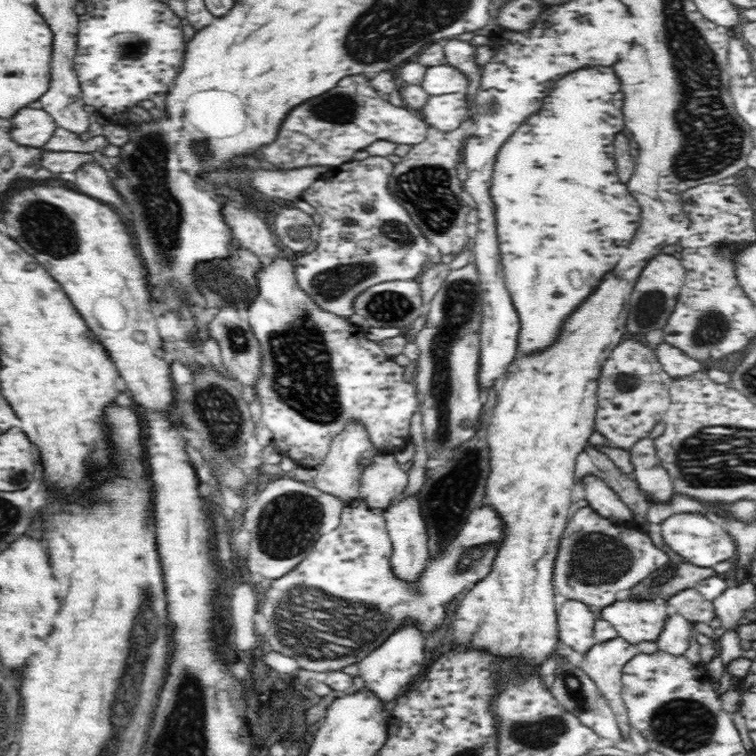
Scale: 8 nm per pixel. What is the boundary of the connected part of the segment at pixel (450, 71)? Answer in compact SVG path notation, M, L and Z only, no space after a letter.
M448 65L426 67L420 87L428 96L442 96L443 94L462 93L466 88L466 77L458 69Z

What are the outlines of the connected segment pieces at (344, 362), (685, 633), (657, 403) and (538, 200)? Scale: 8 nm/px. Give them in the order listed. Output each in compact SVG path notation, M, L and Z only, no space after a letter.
M284 248L280 251L282 254L275 259L262 260L264 266L257 272L259 293L244 312L261 346L262 374L257 382L257 395L261 400L262 420L274 434L272 445L298 467L317 467L345 426L358 423L366 429L378 454L391 454L396 448L404 448L410 436L410 418L420 402L414 382L403 379L405 368L398 366L378 342L368 340L366 329L352 326L348 320L328 314L310 302L310 297L294 282L291 254Z
M670 613L657 640L658 650L682 656L690 646L691 622L678 613Z
M634 340L620 342L604 362L598 378L592 432L599 432L612 446L626 451L638 440L649 438L654 424L662 421L670 404L668 383L671 380L650 346Z
M612 68L576 70L550 88L542 106L542 112L548 114L532 114L498 152L490 196L496 206L496 238L505 285L521 325L517 348L520 353L530 354L551 346L559 336L564 320L577 310L590 292L594 292L600 278L616 266L616 262L580 262L586 260L588 246L606 240L618 248L628 248L636 232L640 220L639 205L630 204L634 201L628 188L622 188L614 168L612 144L616 134L624 130L622 106L624 98L620 80Z

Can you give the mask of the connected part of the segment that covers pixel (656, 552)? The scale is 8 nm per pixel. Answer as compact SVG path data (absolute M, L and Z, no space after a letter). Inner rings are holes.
M586 506L574 512L572 520L565 526L553 579L557 592L562 596L604 609L629 593L654 570L662 568L666 562L666 553L658 549L639 527L613 523L592 507Z

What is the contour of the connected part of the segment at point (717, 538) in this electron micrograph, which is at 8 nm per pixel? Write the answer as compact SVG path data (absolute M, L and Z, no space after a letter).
M676 513L666 518L658 527L661 527L665 543L684 560L696 566L712 568L718 562L730 560L737 554L737 546L734 546L734 541L726 530L718 522L708 520L702 513Z

